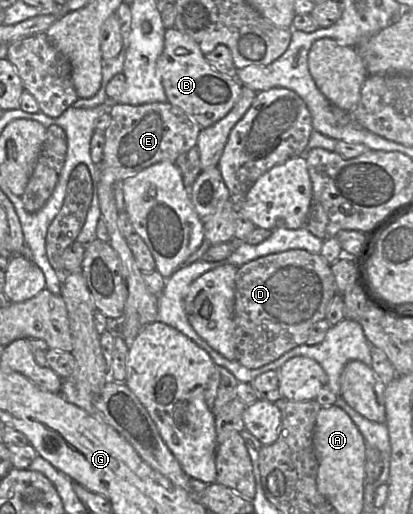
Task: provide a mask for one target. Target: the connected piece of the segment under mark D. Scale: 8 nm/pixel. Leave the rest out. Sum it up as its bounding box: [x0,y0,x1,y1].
[234,249,337,369]

